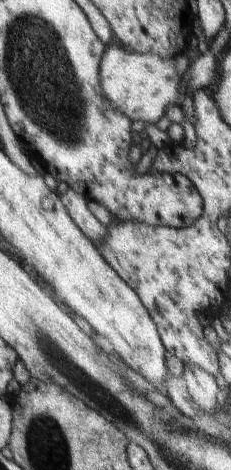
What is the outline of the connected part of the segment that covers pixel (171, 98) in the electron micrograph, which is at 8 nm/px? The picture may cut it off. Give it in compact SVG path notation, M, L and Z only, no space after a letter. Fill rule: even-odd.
M111 45L108 46L103 57L101 78L103 79L103 88L107 98L115 108L131 117L131 121L142 120L152 124L158 123L166 115L170 105L180 105L184 98L184 94L178 88L178 85L182 83L182 74L176 69L176 58L174 56L163 58L160 54L152 52L140 53L124 49L124 47L119 47L118 45Z

